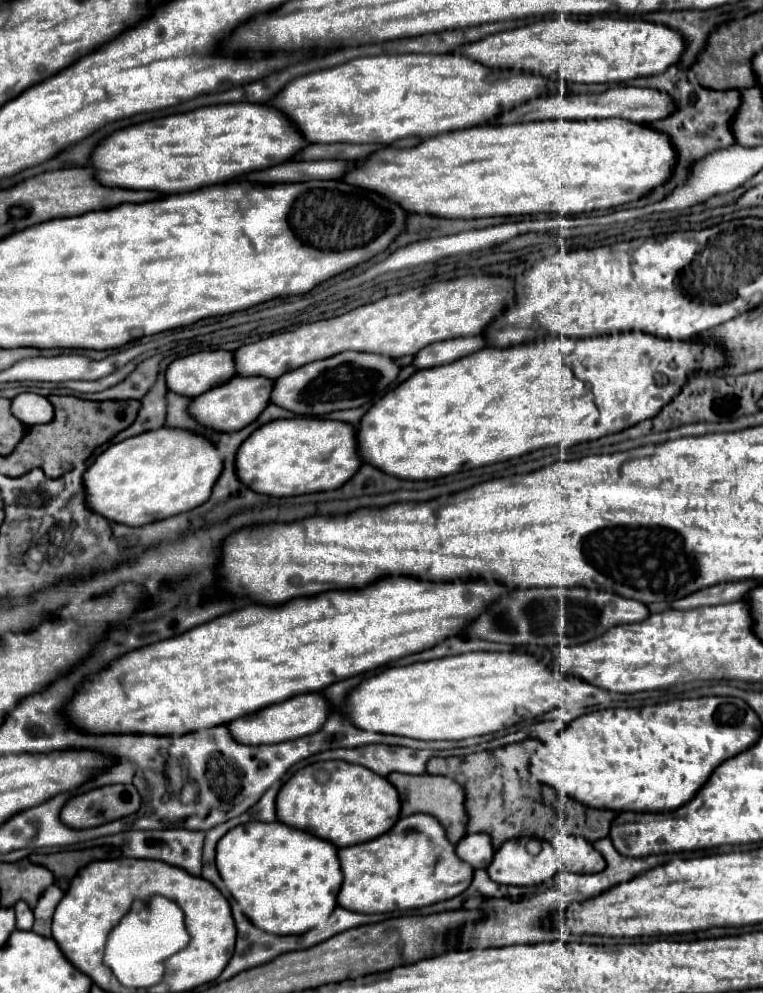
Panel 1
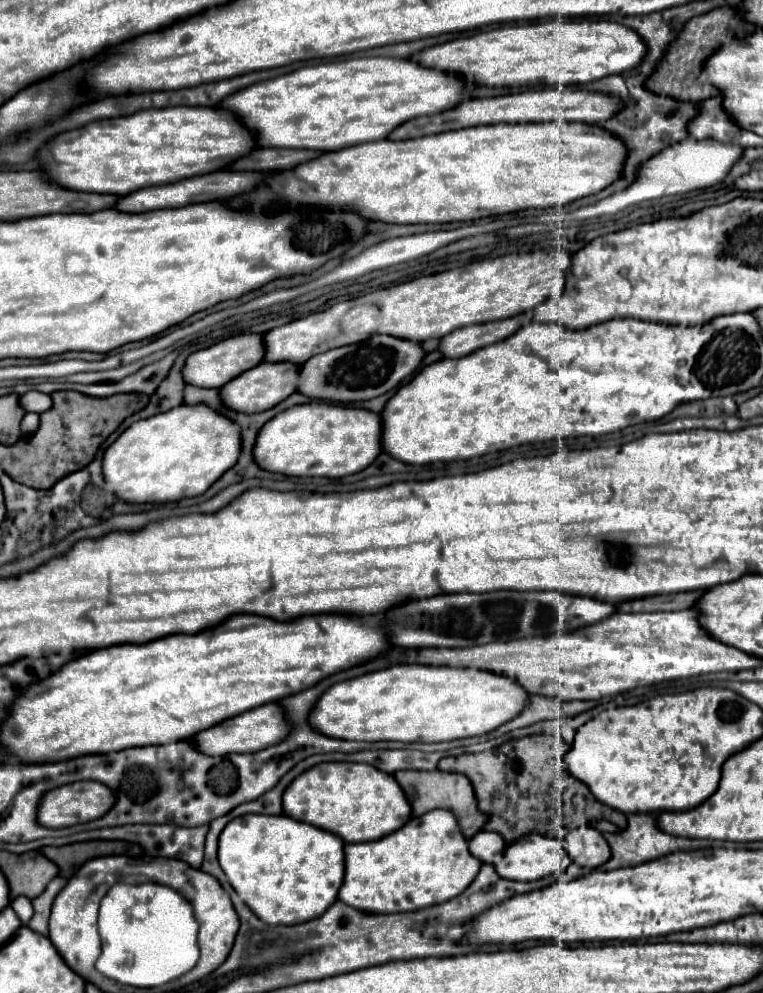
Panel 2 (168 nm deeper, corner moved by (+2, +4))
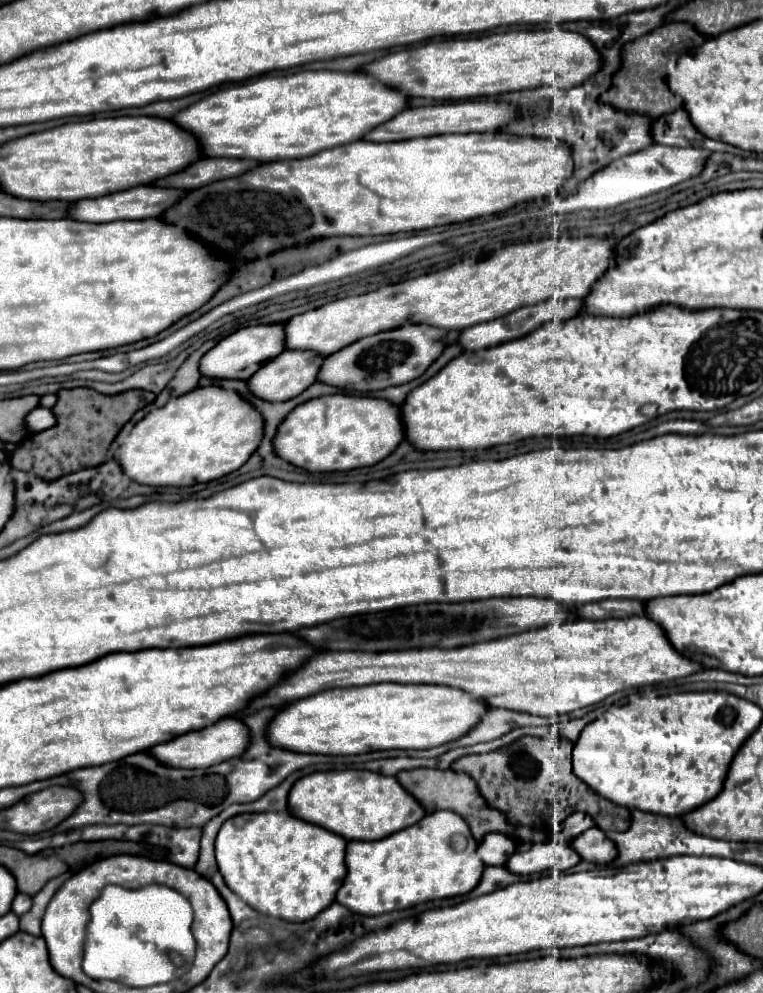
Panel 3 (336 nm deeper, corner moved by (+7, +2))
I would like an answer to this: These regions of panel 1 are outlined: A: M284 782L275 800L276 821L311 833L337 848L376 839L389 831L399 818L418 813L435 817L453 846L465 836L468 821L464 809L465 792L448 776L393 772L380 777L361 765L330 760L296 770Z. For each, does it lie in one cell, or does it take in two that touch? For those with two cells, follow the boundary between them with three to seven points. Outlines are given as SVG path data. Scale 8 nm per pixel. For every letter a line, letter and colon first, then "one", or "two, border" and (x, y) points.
A: two, border (385, 778), (399, 795), (400, 817)

